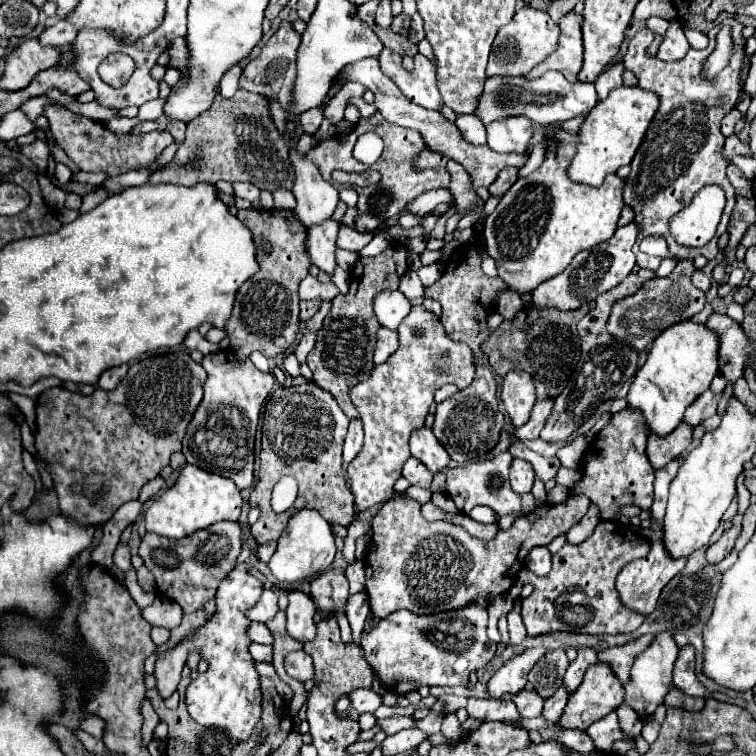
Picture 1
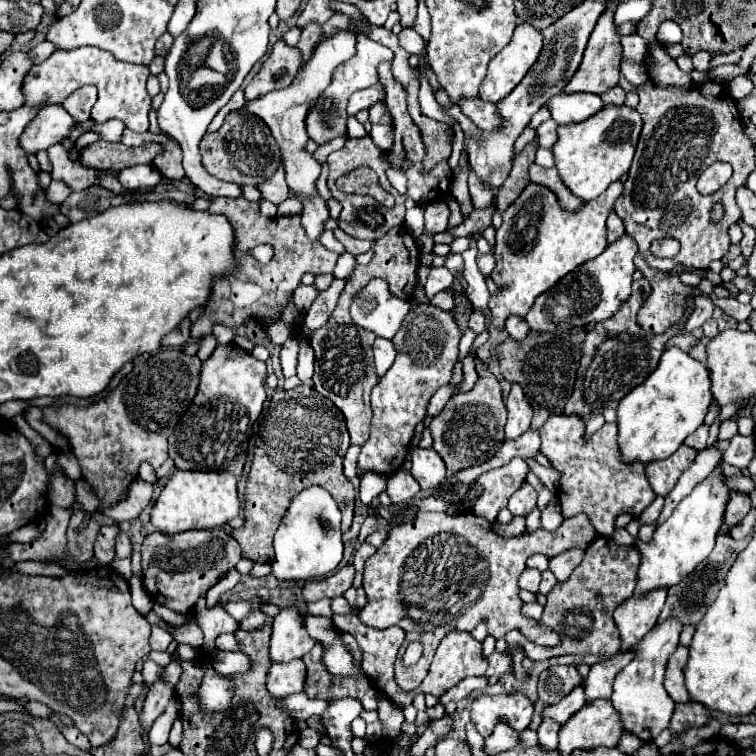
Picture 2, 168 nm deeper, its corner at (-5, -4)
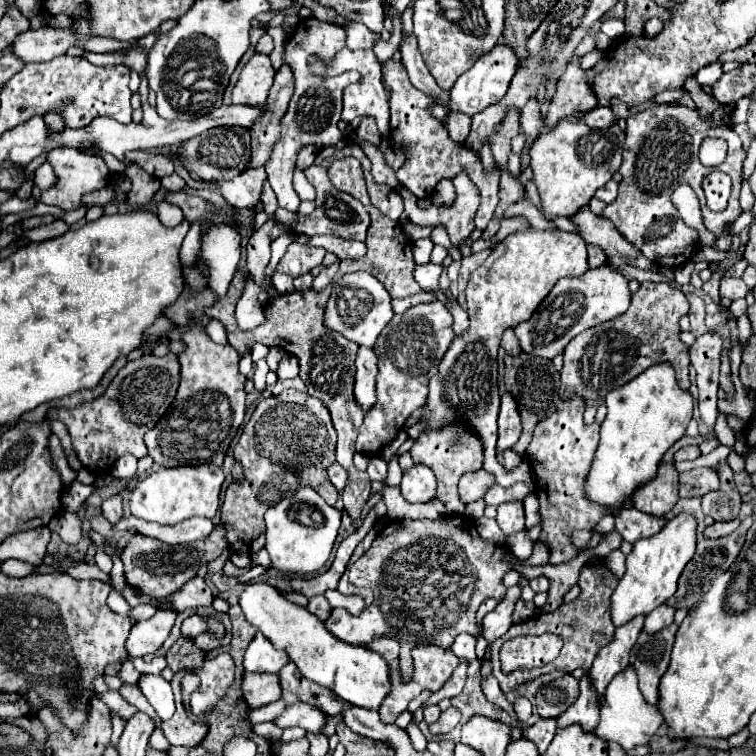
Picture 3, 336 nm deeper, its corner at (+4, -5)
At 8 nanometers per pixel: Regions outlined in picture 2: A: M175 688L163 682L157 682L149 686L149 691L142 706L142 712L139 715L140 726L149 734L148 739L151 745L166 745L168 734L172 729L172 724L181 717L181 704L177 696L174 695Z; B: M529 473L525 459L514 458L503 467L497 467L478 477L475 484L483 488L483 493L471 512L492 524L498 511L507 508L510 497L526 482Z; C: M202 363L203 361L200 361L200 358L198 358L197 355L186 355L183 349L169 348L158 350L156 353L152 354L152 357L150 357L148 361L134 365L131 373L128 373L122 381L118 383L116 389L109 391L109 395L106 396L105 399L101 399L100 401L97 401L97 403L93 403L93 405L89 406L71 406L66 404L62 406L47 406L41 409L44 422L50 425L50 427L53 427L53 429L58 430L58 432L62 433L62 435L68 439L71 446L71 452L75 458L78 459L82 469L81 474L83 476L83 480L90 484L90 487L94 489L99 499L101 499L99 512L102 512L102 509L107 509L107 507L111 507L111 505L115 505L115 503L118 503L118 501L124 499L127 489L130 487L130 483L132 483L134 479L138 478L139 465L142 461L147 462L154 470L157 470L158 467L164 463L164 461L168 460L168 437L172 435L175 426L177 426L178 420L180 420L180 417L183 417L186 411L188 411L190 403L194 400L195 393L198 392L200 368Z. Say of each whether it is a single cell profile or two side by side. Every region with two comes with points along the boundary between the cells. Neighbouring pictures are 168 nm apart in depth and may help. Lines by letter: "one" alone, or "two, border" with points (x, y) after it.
A: two, border (173, 694), (163, 711), (152, 723), (149, 733)
B: one
C: one

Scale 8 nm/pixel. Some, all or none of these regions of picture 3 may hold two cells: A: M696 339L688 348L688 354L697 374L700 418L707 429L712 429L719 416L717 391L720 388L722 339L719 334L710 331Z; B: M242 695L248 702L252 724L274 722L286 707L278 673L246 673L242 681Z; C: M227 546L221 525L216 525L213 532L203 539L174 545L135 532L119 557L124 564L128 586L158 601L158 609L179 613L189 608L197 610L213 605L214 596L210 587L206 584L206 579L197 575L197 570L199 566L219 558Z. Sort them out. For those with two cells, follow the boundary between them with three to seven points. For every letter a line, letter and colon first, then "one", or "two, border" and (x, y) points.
A: one
B: two, border (281, 699), (279, 698), (250, 709)
C: two, border (197, 576), (189, 579), (167, 600), (172, 611)

